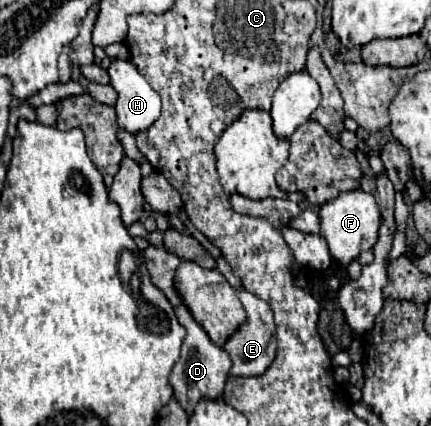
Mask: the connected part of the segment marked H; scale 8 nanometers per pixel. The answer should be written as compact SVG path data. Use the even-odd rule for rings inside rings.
M111 60L109 66L111 86L117 90L117 122L123 130L137 134L139 130L147 130L161 114L161 98L159 94L149 86L149 82L139 74L139 70L129 60Z

